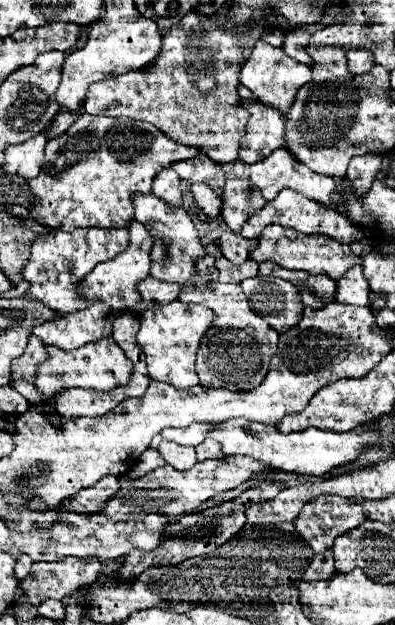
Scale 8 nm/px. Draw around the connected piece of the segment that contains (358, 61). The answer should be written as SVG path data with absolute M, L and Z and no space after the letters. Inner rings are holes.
M346 50L346 60L354 74L366 74L374 66L374 54L370 50Z

